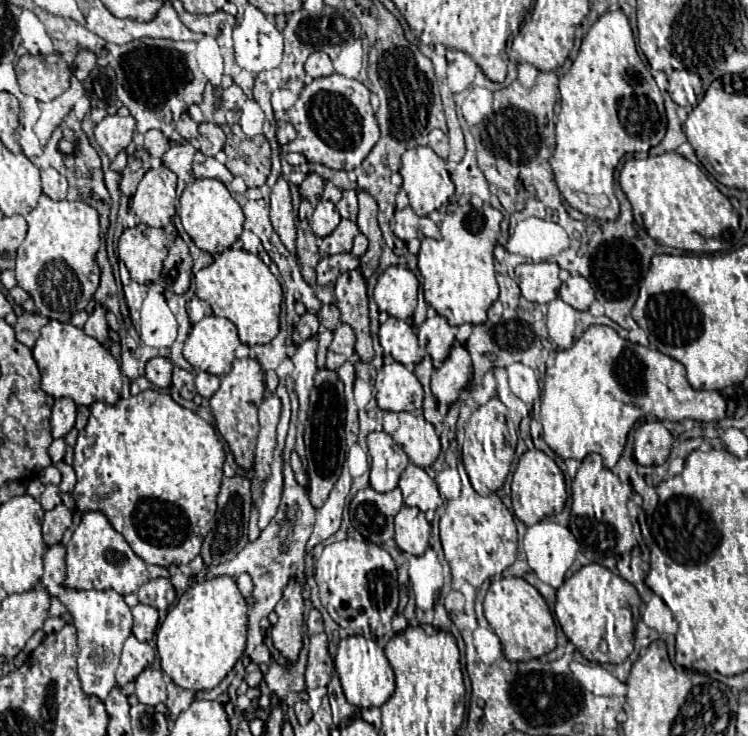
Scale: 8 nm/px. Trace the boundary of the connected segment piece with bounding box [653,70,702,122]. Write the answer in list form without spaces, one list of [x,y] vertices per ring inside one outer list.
[[[675,70],[671,75],[659,71],[654,75],[654,79],[661,92],[663,93],[664,105],[666,111],[666,96],[684,108],[684,122],[688,114],[698,103],[698,97],[695,93],[697,89],[702,90],[702,81],[698,74],[688,72],[688,70]]]

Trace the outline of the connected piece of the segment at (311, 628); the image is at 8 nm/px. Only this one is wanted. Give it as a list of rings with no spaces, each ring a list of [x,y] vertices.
[[[314,608],[310,610],[308,620],[306,620],[306,628],[308,628],[308,636],[314,636],[314,634],[318,634],[318,632],[324,630],[324,626],[322,626],[322,614],[318,610],[314,610]]]

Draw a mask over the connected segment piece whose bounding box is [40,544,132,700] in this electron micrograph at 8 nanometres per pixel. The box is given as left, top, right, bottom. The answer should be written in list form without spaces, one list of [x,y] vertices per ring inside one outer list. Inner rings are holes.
[[[56,544],[46,550],[44,554],[44,576],[42,586],[56,596],[72,614],[74,626],[78,630],[78,676],[82,682],[84,692],[96,694],[100,700],[108,696],[114,688],[116,668],[120,664],[120,652],[124,640],[132,634],[132,612],[130,606],[124,602],[124,596],[114,590],[70,590],[64,586],[66,578],[66,550],[62,544]]]

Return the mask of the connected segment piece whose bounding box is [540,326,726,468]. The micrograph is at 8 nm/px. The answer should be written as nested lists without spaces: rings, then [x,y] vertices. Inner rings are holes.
[[[592,326],[588,328],[580,340],[574,342],[568,350],[558,350],[554,358],[554,366],[546,370],[544,376],[544,390],[542,390],[542,438],[544,442],[562,458],[584,460],[588,454],[596,452],[602,456],[606,468],[614,468],[618,462],[626,436],[636,420],[652,416],[658,420],[680,422],[680,420],[700,420],[700,422],[714,422],[726,418],[726,400],[718,390],[694,390],[686,380],[684,366],[646,346],[634,344],[630,340],[620,338],[608,326]]]

